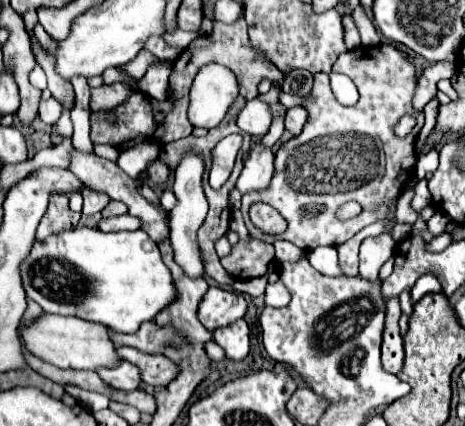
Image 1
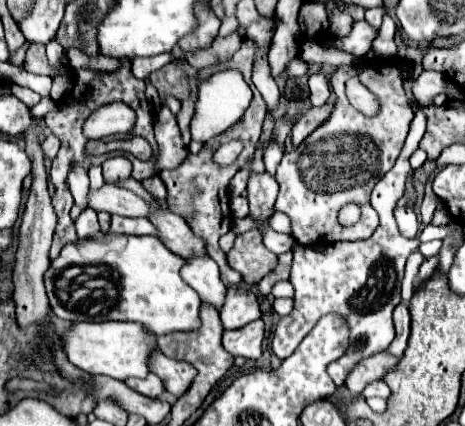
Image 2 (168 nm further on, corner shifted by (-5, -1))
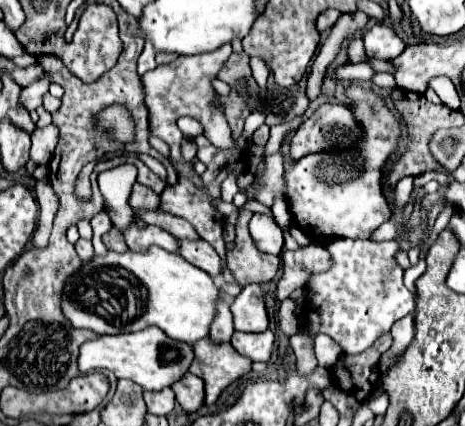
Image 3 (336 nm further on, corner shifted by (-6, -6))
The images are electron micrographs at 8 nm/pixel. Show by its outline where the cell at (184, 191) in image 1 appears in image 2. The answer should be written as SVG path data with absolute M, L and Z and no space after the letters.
M190 258L188 264L182 268L182 278L198 292L202 302L214 306L216 310L222 308L226 286L220 280L218 264L212 258Z

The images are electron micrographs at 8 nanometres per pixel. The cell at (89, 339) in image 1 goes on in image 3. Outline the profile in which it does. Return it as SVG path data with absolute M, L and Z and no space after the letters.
M147 327L137 333L121 333L121 335L99 335L81 345L79 351L79 371L93 373L93 371L111 371L117 379L131 379L143 389L161 391L163 387L173 385L183 373L187 373L193 361L191 345L177 343L169 339L159 327Z

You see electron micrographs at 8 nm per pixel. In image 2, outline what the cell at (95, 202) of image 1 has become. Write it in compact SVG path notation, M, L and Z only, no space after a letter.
M88 208L78 216L76 232L78 232L78 240L100 236L100 224L98 224L98 218L96 218L96 210Z

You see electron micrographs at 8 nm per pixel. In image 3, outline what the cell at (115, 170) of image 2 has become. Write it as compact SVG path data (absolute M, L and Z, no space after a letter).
M129 163L99 173L99 189L105 199L105 211L109 213L113 225L117 225L119 229L127 227L127 223L133 221L129 195L135 179L137 179L137 167Z

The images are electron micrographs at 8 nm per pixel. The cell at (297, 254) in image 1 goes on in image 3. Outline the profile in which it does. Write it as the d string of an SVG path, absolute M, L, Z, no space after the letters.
M253 215L249 221L249 231L259 251L269 255L281 255L283 231L277 227L271 215Z

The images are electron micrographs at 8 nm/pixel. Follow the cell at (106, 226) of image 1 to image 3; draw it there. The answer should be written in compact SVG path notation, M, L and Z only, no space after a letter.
M133 221L123 231L123 237L125 237L125 243L131 251L145 251L149 245L159 245L165 251L171 251L171 253L177 251L177 239L173 235L169 235L167 231L155 227L155 225L137 227L137 223Z

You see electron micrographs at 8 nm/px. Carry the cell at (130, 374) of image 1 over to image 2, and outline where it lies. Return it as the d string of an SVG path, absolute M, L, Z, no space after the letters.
M148 374L148 376L142 378L142 380L140 380L140 378L128 378L126 384L128 384L132 390L136 390L136 392L148 396L148 398L158 398L158 396L164 392L164 382L162 382L156 374Z

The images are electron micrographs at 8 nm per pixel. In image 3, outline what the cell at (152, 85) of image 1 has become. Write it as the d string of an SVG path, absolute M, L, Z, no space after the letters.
M181 117L181 119L177 121L177 125L179 125L181 133L183 133L185 137L189 137L189 139L193 139L193 137L197 137L197 135L201 135L201 133L203 133L201 123L199 123L199 121L195 121L193 117Z

